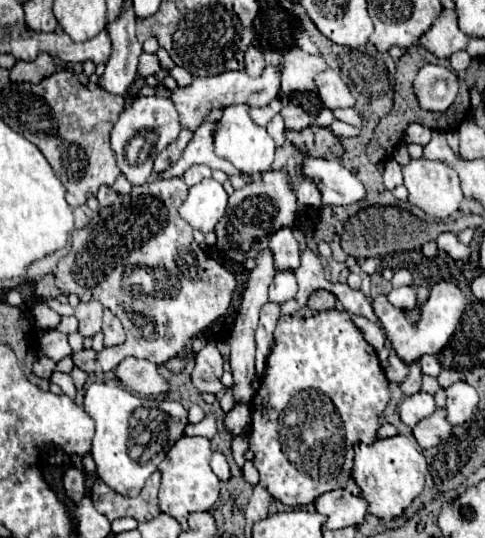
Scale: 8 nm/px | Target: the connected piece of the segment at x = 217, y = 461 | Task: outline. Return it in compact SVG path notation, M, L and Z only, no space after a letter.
M212 453L210 466L220 480L227 481L230 478L229 464L222 453Z

